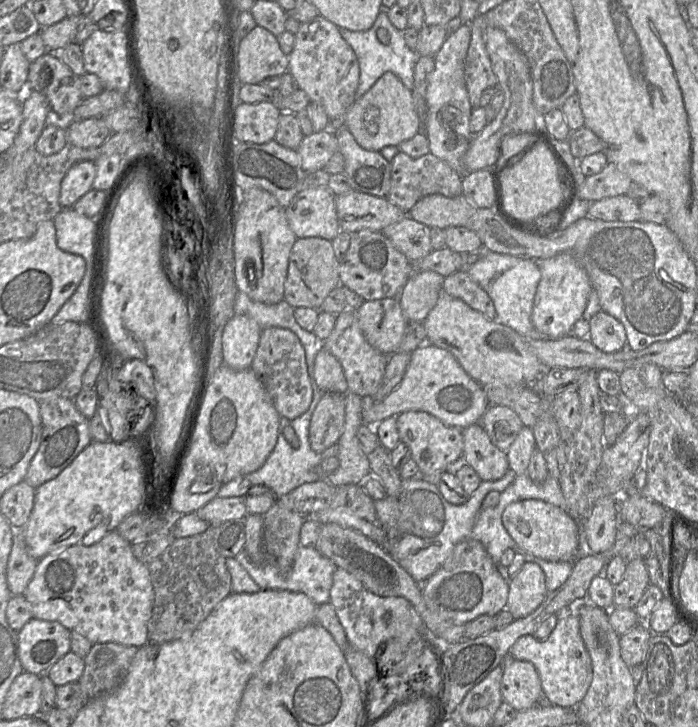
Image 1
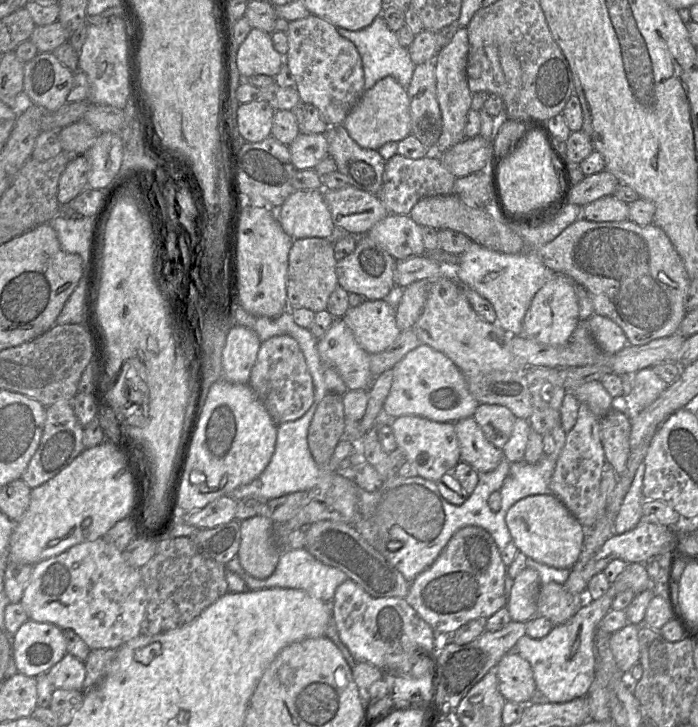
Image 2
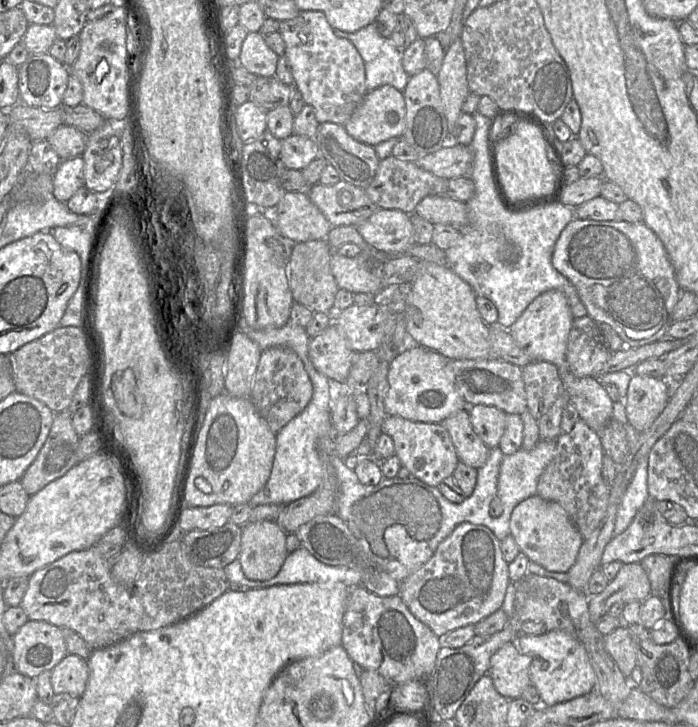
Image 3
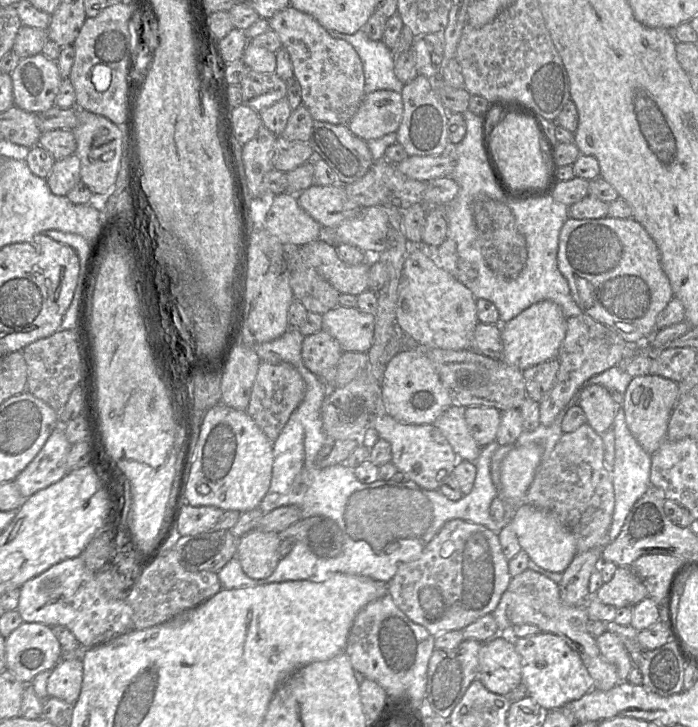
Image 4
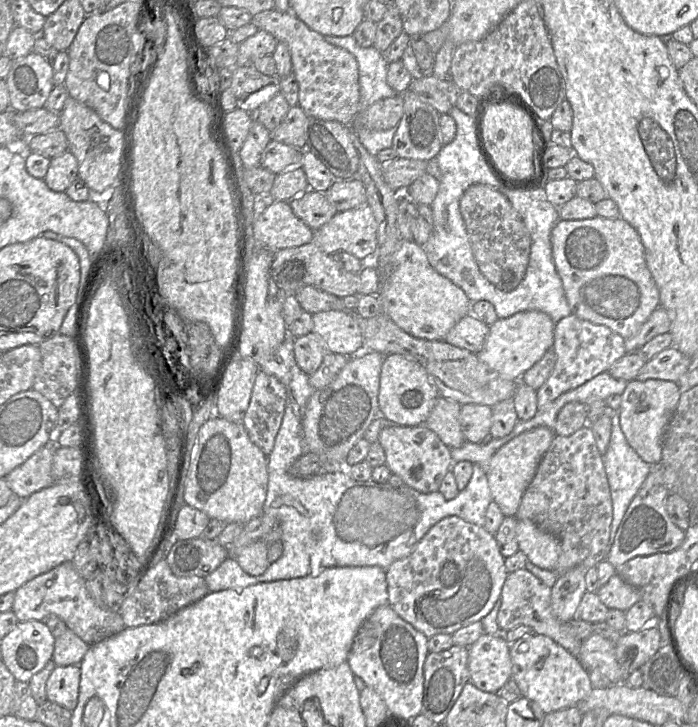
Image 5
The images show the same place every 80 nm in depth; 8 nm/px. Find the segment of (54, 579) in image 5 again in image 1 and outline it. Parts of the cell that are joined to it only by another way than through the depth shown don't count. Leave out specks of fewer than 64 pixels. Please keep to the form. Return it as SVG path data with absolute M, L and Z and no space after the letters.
M116 530L92 545L71 545L59 553L50 553L39 559L24 597L32 606L33 618L59 622L70 631L82 634L92 644L115 642L141 647L149 643L148 622L154 603L149 569L134 556L132 544Z

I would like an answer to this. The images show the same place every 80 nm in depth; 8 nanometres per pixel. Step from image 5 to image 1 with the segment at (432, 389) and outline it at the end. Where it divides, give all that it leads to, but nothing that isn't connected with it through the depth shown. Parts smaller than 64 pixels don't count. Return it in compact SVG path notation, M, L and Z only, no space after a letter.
M424 343L411 352L411 358L400 384L384 399L374 401L371 396L362 397L363 424L377 425L382 420L397 416L405 411L424 411L443 423L464 429L472 424L479 423L489 403L481 384L472 379L459 364L454 355L443 348L430 343Z

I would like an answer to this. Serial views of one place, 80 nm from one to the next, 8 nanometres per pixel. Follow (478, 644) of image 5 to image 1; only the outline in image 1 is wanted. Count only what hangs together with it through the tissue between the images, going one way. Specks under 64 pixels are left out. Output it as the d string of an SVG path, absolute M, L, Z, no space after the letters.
M509 654L504 659L500 691L503 701L517 711L535 706L543 695L535 666L527 661L510 658Z

